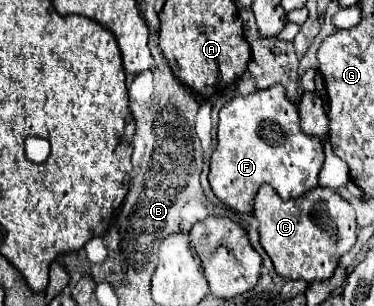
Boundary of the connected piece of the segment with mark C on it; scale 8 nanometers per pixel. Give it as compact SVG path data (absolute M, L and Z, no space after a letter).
M263 183L255 197L253 215L259 221L261 245L271 257L275 271L285 279L305 279L307 283L329 279L339 257L357 239L355 209L327 187L317 187L299 199L283 201L269 183Z

